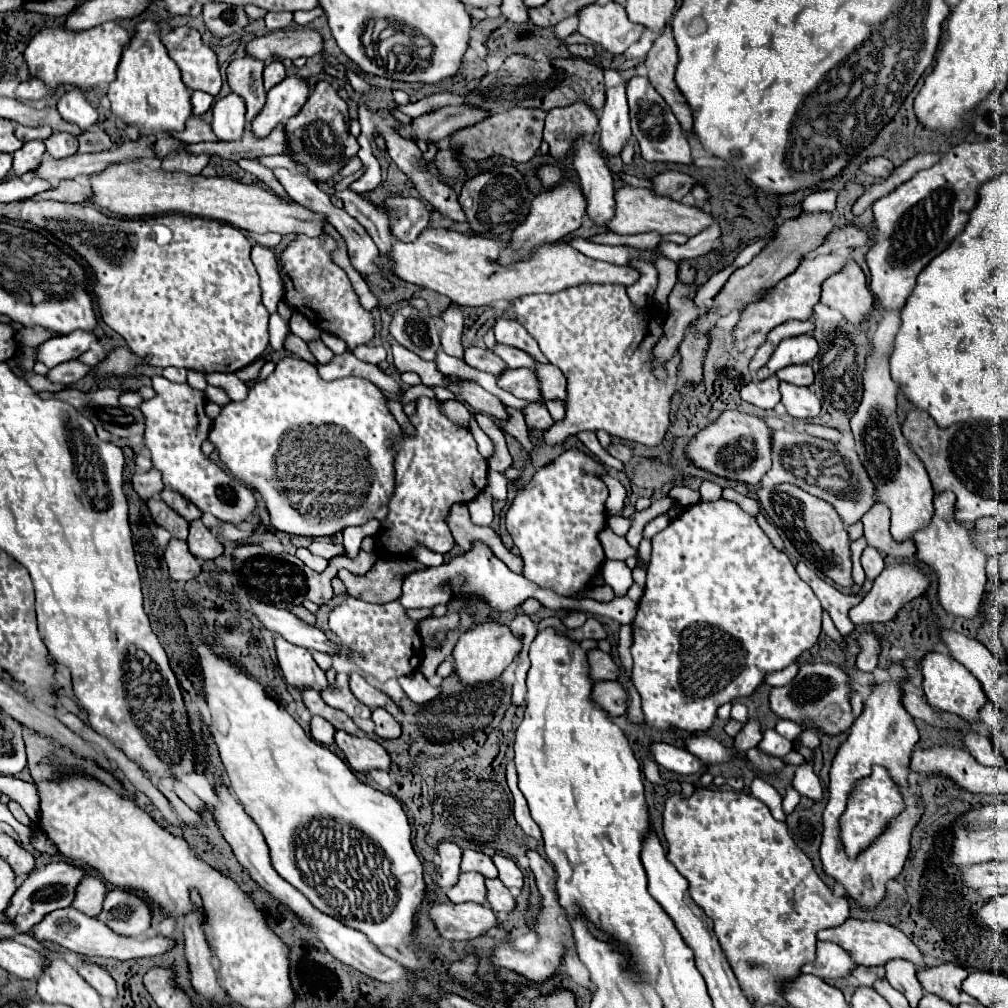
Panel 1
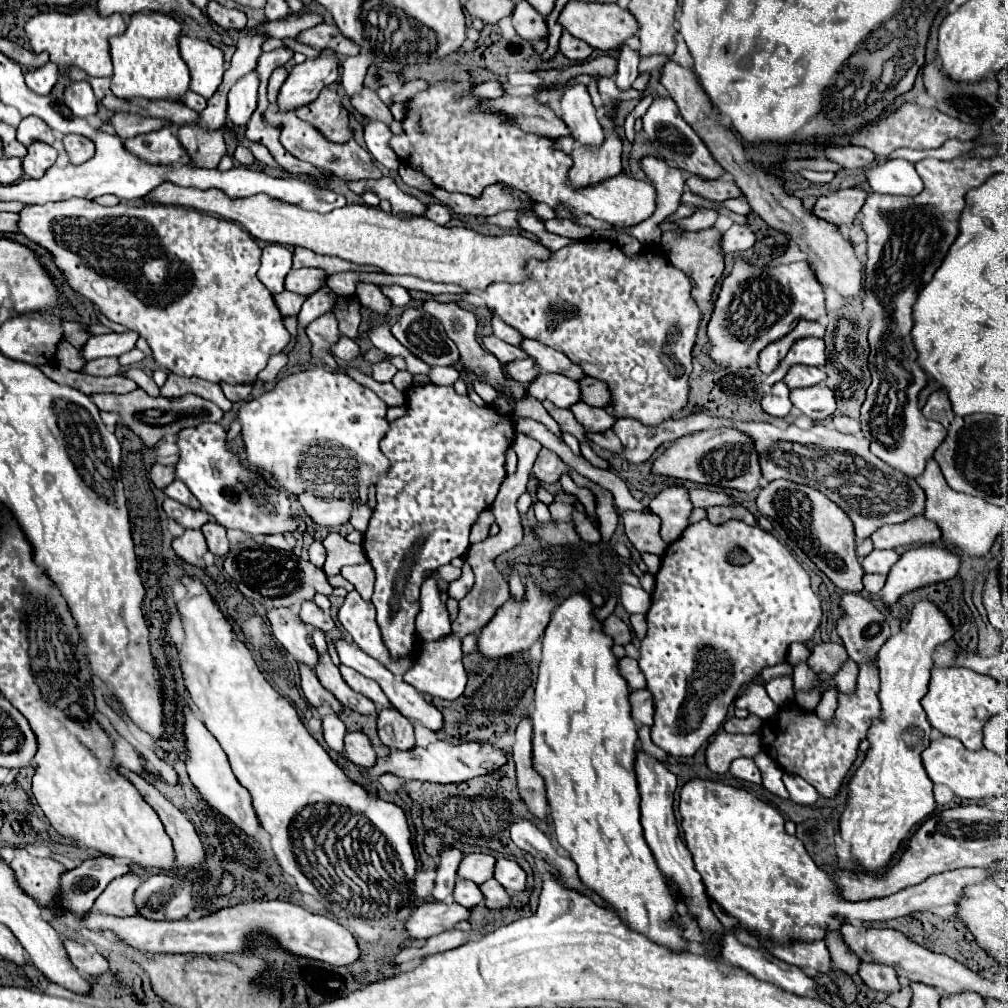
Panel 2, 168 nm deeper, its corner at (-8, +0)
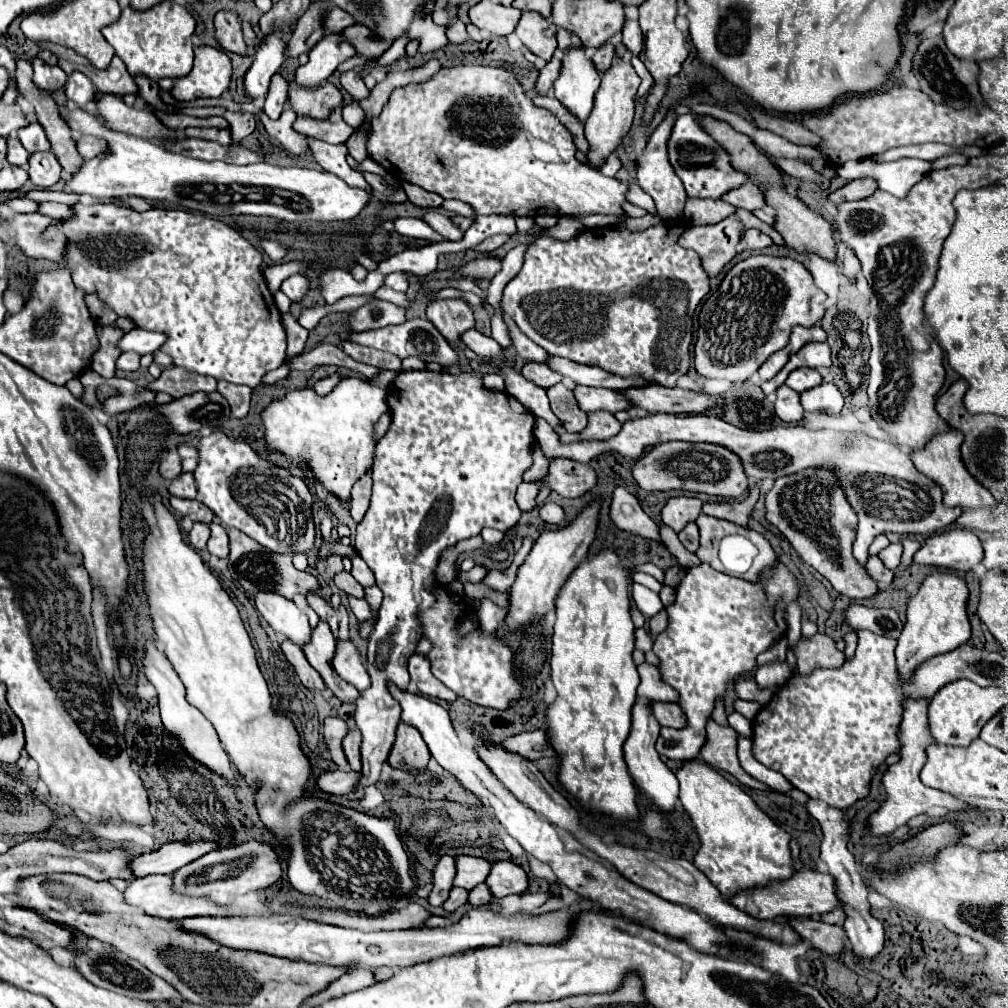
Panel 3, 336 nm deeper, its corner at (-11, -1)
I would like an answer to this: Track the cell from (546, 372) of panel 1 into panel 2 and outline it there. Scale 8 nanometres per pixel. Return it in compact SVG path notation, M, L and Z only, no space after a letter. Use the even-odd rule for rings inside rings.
M583 378L583 380L579 380L579 384L581 384L583 402L587 402L591 406L601 406L601 408L611 406L611 390L605 382L601 382L597 378Z

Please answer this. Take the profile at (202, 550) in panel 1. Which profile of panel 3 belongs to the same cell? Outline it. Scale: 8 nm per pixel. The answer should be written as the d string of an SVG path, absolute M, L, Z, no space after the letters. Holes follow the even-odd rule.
M210 523L208 551L216 557L228 557L228 533L220 523Z

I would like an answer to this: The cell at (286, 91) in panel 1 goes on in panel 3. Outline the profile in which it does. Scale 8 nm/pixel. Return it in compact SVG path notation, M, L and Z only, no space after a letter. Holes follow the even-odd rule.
M326 33L310 51L310 59L306 65L296 69L294 75L294 83L306 89L318 87L324 81L328 81L328 77L338 69L340 63L344 63L346 59L354 57L356 51L354 47L350 47L350 43L346 43L344 39L340 39L338 33Z

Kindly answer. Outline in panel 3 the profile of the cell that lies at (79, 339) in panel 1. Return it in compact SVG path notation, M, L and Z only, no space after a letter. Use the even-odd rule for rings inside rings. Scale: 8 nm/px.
M132 329L130 333L126 333L120 341L118 341L118 349L124 351L138 351L138 355L146 355L146 353L154 353L156 349L160 349L160 345L166 341L166 335L162 333L154 333L154 331L144 331L144 329Z

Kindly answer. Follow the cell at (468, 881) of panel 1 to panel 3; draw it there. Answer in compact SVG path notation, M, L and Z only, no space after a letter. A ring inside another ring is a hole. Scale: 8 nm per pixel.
M454 887L454 889L450 891L450 897L446 899L446 903L444 903L442 907L444 907L448 913L464 907L464 905L468 903L468 893L470 893L470 891L466 891L466 889L462 889L462 887Z

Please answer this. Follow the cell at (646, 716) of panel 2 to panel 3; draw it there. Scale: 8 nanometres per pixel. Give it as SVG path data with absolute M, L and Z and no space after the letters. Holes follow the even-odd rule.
M652 701L650 709L652 709L652 715L656 717L656 721L664 727L684 727L686 725L686 721L682 719L682 711L680 711L680 707L676 707L676 703Z

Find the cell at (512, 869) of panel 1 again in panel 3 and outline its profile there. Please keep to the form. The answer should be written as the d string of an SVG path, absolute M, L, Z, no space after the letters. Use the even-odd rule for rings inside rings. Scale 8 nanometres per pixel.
M496 861L486 879L486 885L490 887L494 897L504 897L512 893L520 895L528 887L528 877L520 865L512 861Z

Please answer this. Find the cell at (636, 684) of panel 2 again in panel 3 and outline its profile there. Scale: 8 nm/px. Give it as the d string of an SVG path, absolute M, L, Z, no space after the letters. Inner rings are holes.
M642 663L638 665L638 675L640 675L640 687L638 687L638 697L654 699L654 701L676 701L678 693L672 687L666 687L662 683L658 667Z

